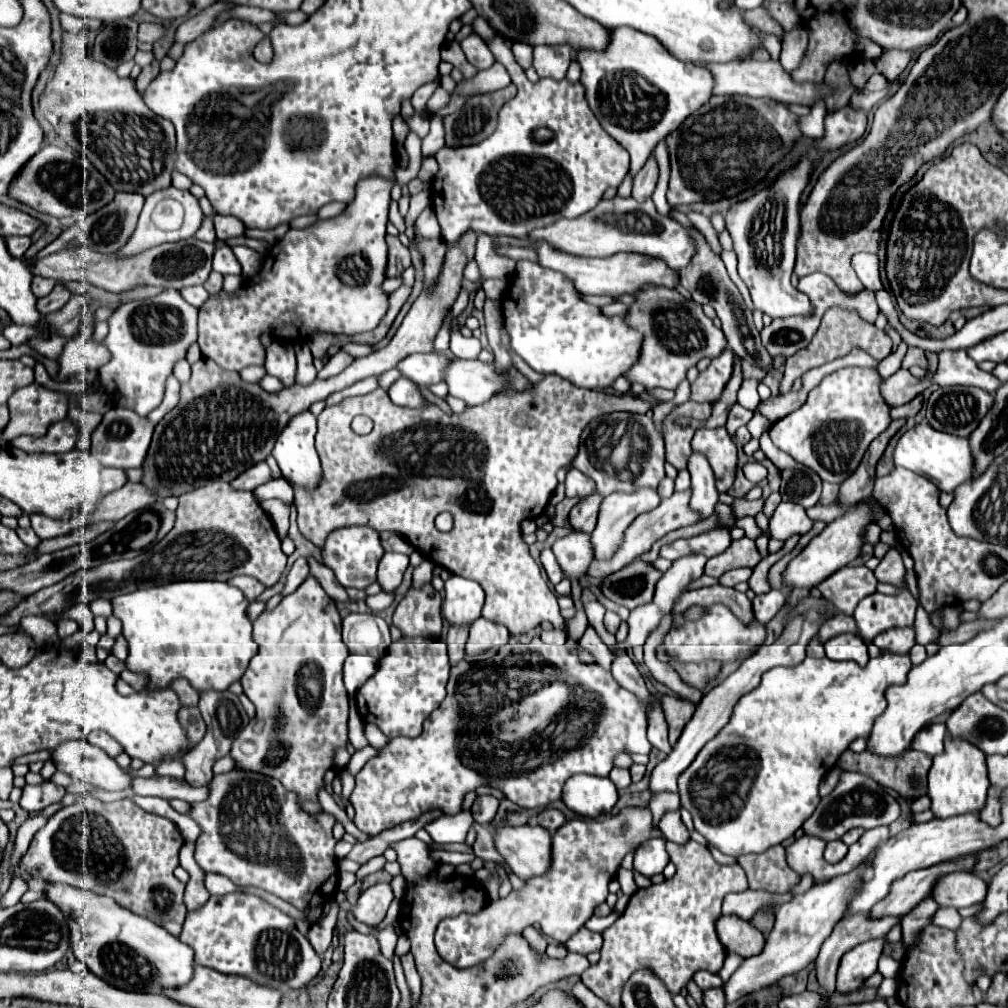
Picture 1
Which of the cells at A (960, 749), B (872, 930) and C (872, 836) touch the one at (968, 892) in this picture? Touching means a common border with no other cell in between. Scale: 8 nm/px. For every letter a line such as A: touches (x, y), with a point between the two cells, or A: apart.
A: apart
B: apart
C: apart

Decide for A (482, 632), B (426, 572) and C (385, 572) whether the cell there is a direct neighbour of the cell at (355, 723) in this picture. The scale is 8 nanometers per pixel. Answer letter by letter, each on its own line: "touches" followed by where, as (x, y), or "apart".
A: apart
B: apart
C: apart

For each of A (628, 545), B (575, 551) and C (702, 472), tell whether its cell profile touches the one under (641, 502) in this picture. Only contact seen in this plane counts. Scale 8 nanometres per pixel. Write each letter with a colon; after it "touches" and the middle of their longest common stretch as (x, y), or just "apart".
A: touches (624, 533)
B: touches (591, 546)
C: apart

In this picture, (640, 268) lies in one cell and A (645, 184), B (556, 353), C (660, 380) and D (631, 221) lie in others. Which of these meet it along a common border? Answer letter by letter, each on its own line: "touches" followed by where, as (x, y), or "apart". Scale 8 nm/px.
A: apart
B: touches (562, 274)
C: touches (655, 286)
D: touches (608, 255)

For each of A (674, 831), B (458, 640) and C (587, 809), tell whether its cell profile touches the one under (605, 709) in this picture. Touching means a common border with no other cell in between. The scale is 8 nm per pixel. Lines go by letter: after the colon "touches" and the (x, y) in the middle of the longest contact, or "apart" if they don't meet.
A: apart
B: touches (458, 661)
C: touches (580, 773)

